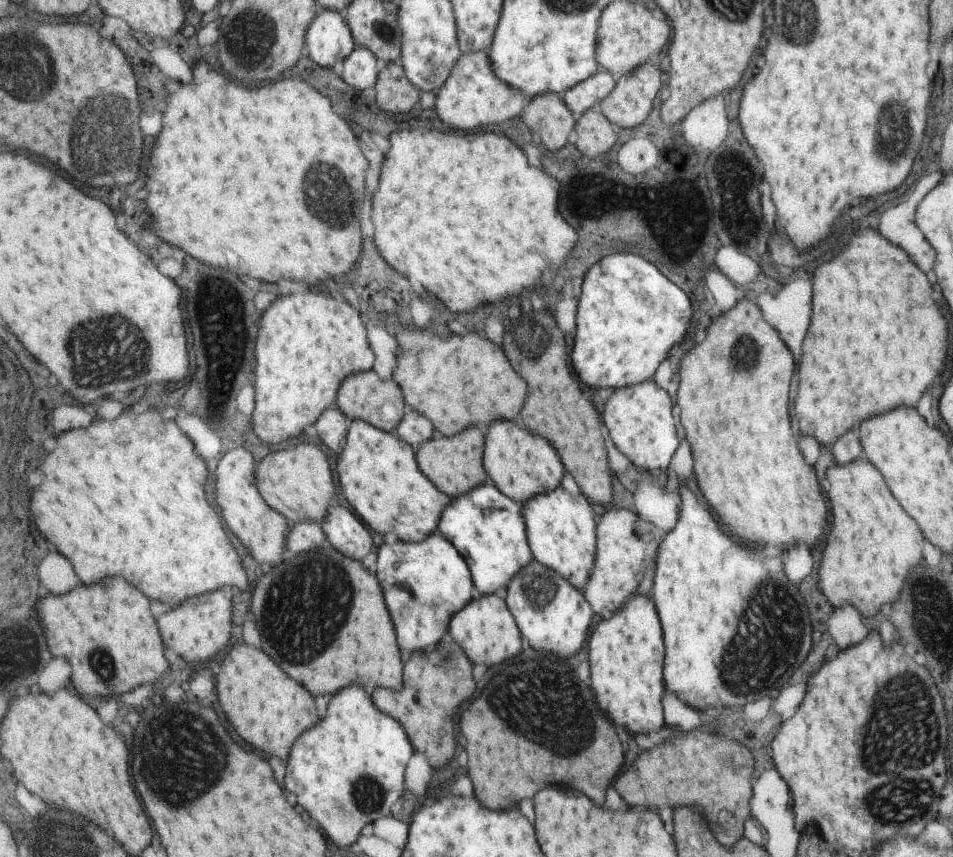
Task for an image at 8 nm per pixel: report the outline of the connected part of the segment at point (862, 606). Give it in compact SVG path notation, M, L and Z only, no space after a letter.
M851 462L847 466L833 466L827 470L829 484L829 504L833 504L833 526L829 528L829 536L825 538L825 546L819 562L819 584L829 588L831 596L827 596L833 608L841 608L843 604L851 604L861 616L869 618L879 612L881 606L893 604L899 596L901 584L905 576L921 562L921 544L923 536L917 530L915 522L899 508L889 490L883 484L881 474L865 462Z

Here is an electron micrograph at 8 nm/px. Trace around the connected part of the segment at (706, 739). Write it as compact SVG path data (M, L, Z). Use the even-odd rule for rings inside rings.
M697 730L679 740L669 739L665 747L642 751L636 760L628 763L625 772L617 777L613 786L623 802L627 806L659 808L665 806L665 800L669 800L669 808L685 804L695 808L701 818L709 822L713 822L713 816L719 814L727 824L727 818L731 818L735 824L747 820L747 800L751 796L752 787L749 779L753 768L753 758L747 748L743 748L741 743L737 744L737 741L725 740L725 735L717 732L701 734Z

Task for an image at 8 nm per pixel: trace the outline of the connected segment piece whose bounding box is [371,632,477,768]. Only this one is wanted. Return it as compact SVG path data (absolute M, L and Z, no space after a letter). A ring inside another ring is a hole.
M449 632L437 647L412 653L404 665L404 687L400 691L381 687L371 697L381 712L402 723L416 753L423 753L432 768L443 768L455 756L457 708L473 698L475 690L473 664Z

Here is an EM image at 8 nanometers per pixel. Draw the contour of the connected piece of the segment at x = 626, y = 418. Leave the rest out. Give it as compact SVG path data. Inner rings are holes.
M653 380L637 383L631 387L613 389L612 394L604 404L601 418L603 418L603 424L605 424L607 432L609 432L611 442L621 452L621 458L627 459L631 465L642 468L643 471L663 471L669 464L669 459L673 456L673 453L679 452L677 450L679 440L677 440L677 432L675 432L673 418L671 418L671 400Z

